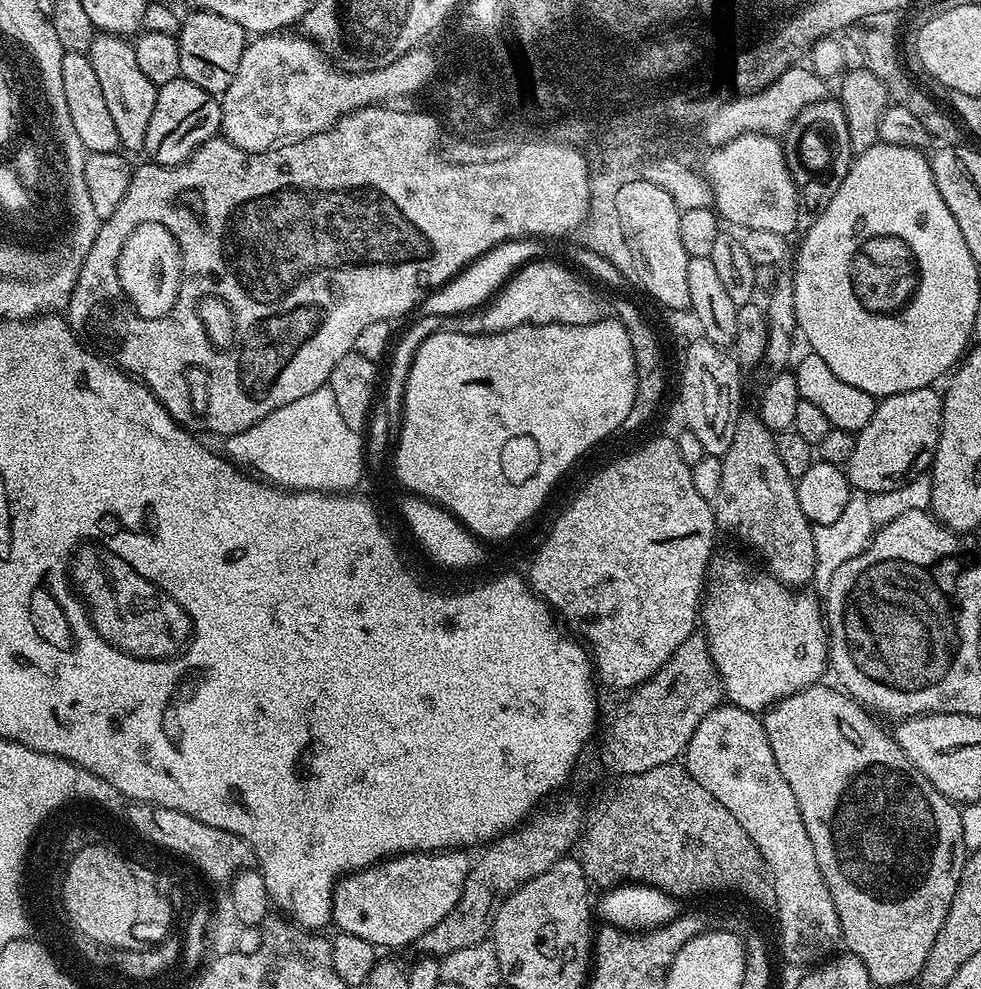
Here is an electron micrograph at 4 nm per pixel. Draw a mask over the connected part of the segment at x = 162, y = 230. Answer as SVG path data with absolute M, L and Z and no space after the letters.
M146 222L132 231L123 243L118 260L120 289L140 317L160 318L170 312L178 287L178 242L161 223Z

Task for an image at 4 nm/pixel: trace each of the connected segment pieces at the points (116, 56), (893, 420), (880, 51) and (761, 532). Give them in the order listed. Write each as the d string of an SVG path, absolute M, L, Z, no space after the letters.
M98 34L88 47L87 56L90 66L94 66L94 75L102 86L102 95L106 97L106 106L114 118L118 129L120 148L125 153L140 152L146 142L146 130L150 126L150 114L154 114L154 102L158 85L138 66L136 49L131 39L115 34Z
M935 387L915 388L885 396L879 401L866 426L856 433L854 454L846 466L848 483L857 493L875 494L893 492L917 479L929 467L936 454L940 423L942 422L942 396Z
M883 11L882 14L868 15L862 22L862 28L866 32L864 38L864 52L866 54L866 66L883 82L889 99L899 108L910 110L928 132L929 137L939 143L957 144L961 141L961 125L953 115L949 116L942 110L941 106L927 94L920 90L916 83L908 76L898 60L894 40L898 34L901 15L896 11Z
M742 414L734 430L734 442L722 457L722 486L714 501L717 525L745 540L764 555L767 571L793 590L813 583L815 574L813 527L798 506L796 481L786 474L778 458L776 437L759 415Z

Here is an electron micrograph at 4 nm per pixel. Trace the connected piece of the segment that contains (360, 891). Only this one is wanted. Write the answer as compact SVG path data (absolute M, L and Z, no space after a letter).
M464 850L410 852L385 858L358 872L349 872L347 876L337 880L336 889L332 892L331 923L337 924L335 927L341 932L366 938L366 942L376 945L380 950L415 945L419 936L438 926L438 922L442 922L442 918L446 918L446 914L454 910L454 902L458 902L468 877L468 856L469 853Z

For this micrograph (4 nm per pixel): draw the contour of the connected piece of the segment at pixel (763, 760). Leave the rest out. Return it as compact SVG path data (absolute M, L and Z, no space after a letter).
M735 706L714 708L690 738L686 767L690 776L707 792L714 794L714 798L718 798L718 802L722 802L722 806L734 814L734 818L738 818L738 826L742 826L742 830L750 834L754 846L758 846L768 867L768 874L772 877L776 895L775 911L780 912L780 948L784 951L783 959L801 966L811 965L811 960L823 961L832 952L831 948L842 940L838 914L834 910L830 890L820 873L818 858L814 858L814 846L810 842L810 834L806 834L794 790L790 790L782 770L778 770L778 762L764 732L763 719L755 712L746 712Z

